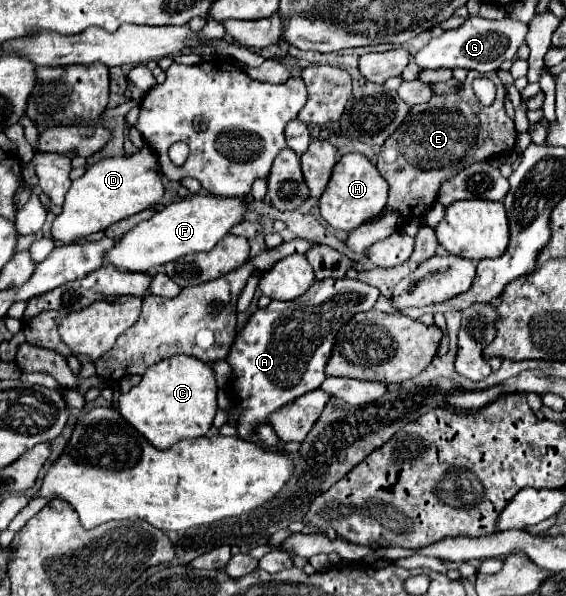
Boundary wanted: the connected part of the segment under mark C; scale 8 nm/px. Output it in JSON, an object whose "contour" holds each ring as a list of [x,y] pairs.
{"contour":[[[172,355],[168,359],[162,359],[160,363],[146,369],[142,381],[136,387],[120,395],[118,411],[122,411],[122,417],[126,417],[128,423],[134,423],[134,429],[140,431],[156,449],[168,449],[184,437],[204,437],[212,427],[212,419],[218,411],[218,385],[214,369],[210,363],[204,363],[198,357],[190,355]]]}

